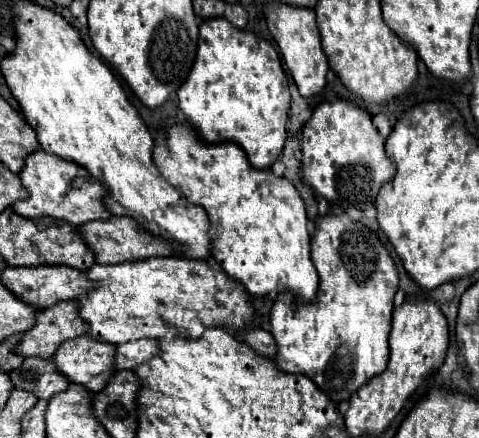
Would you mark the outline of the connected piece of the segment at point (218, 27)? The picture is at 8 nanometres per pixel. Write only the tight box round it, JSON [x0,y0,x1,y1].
[179,17,289,169]

